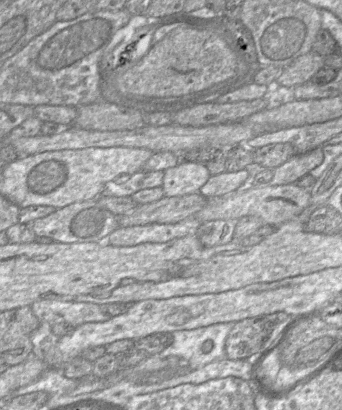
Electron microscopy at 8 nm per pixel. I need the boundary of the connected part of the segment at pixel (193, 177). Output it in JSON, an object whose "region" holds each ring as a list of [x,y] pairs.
{"region":[[[182,160],[175,167],[164,170],[162,188],[165,197],[199,192],[210,177],[204,163]]]}

